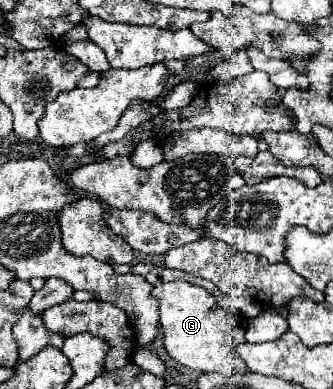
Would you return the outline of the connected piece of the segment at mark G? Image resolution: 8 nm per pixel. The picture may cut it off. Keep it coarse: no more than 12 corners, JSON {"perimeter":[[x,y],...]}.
{"perimeter":[[156,285],[164,347],[200,373],[248,373],[246,329],[206,289]]}

